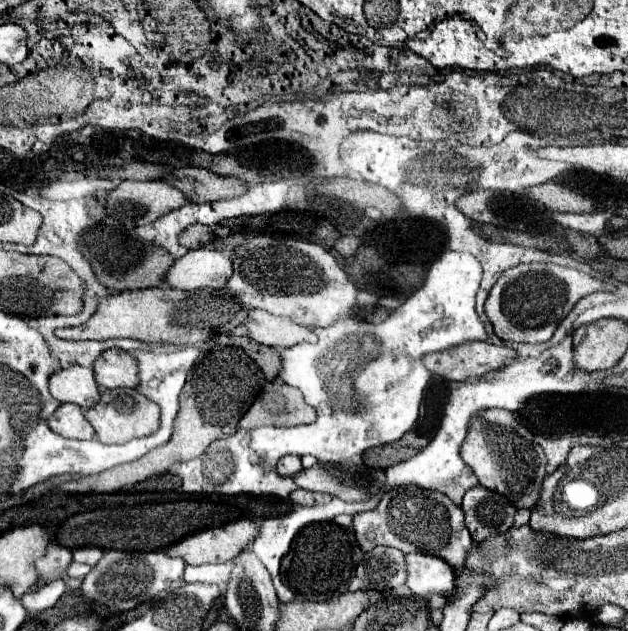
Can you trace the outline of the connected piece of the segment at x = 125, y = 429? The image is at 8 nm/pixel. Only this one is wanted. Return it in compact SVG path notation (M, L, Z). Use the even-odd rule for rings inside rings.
M106 389L100 395L100 401L86 409L86 419L92 423L96 437L102 443L126 443L134 437L152 435L160 425L160 407L140 395L136 389Z

